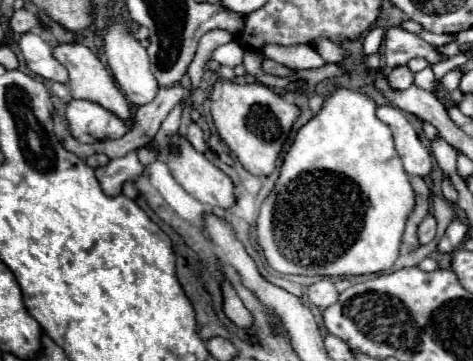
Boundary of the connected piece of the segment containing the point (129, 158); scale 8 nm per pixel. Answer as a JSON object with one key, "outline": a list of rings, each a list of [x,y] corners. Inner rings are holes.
{"outline":[[[128,153],[120,159],[112,159],[108,165],[96,169],[96,177],[106,195],[118,195],[122,191],[122,183],[126,179],[136,181],[144,171],[144,165],[138,161],[136,153]]]}

